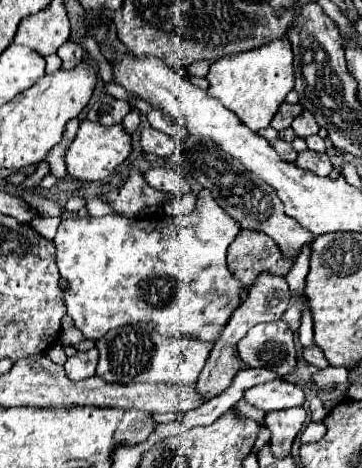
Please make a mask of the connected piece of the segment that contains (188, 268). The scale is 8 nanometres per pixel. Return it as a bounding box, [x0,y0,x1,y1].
[53,188,245,342]

